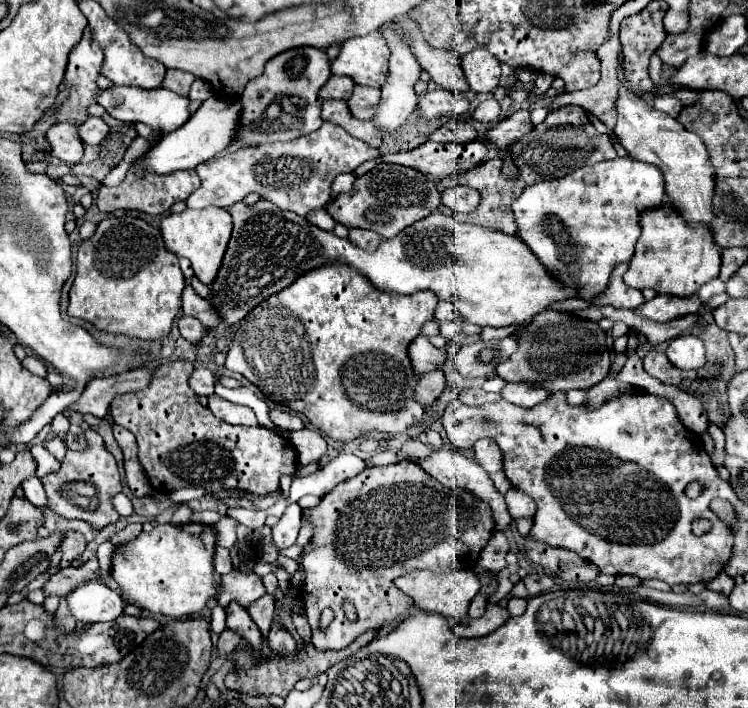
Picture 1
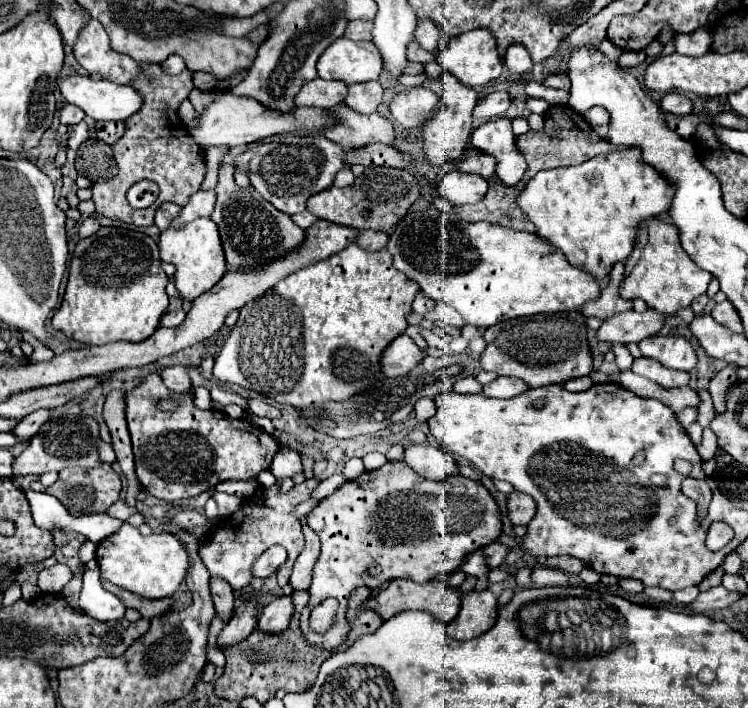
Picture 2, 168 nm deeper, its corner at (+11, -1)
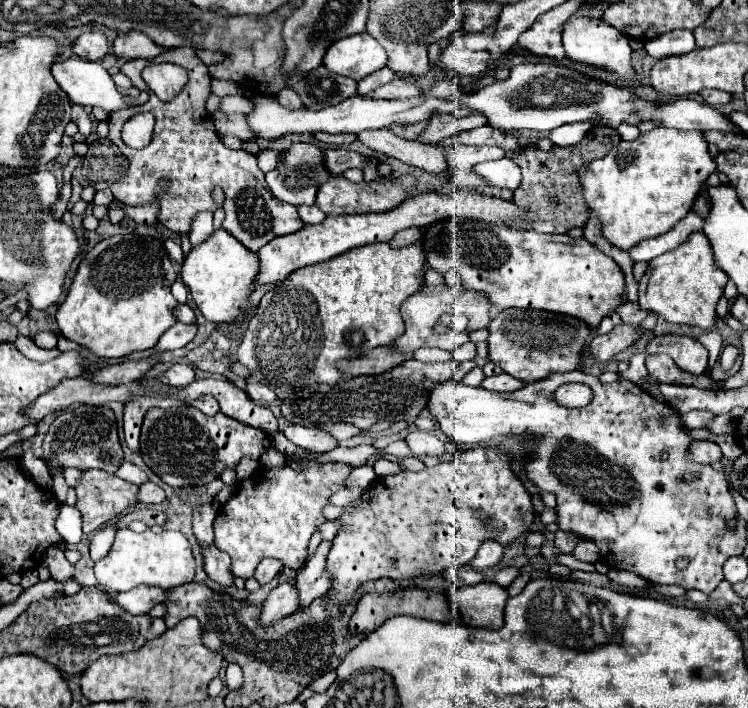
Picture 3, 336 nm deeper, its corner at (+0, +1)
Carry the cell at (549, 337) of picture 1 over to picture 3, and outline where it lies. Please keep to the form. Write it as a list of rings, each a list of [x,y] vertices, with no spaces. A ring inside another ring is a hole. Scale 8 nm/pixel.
[[[518,308],[498,312],[498,316],[490,322],[488,330],[490,360],[506,374],[524,382],[538,382],[554,372],[562,374],[580,370],[586,356],[586,340],[590,336],[590,326],[578,318]]]

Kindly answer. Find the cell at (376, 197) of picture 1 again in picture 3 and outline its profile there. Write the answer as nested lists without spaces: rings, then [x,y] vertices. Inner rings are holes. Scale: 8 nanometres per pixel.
[[[392,174],[374,182],[358,182],[358,184],[348,182],[342,176],[334,176],[328,184],[322,184],[320,192],[316,194],[316,206],[320,206],[324,214],[368,214],[368,212],[378,214],[398,208],[414,188],[416,188],[416,176],[412,174],[402,174],[402,176]]]

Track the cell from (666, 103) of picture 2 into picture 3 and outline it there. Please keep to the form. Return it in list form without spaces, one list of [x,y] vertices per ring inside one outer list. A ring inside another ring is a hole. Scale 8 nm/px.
[[[704,90],[704,92],[700,92],[700,96],[702,96],[702,100],[704,100],[708,106],[712,106],[712,108],[724,106],[724,104],[728,104],[730,98],[732,98],[728,92],[720,92],[720,90]]]

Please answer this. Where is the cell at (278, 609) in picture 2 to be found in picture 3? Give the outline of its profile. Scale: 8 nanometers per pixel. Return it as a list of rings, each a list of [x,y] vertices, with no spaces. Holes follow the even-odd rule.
[[[322,542],[314,556],[306,562],[296,576],[296,590],[298,590],[298,608],[308,608],[316,598],[322,598],[328,592],[328,572],[324,572],[326,556],[330,550],[330,542]]]

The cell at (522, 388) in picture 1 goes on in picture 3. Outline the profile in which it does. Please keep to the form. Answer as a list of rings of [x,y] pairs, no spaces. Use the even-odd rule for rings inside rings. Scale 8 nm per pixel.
[[[500,374],[500,376],[492,376],[492,378],[482,380],[482,388],[496,390],[496,392],[514,392],[514,390],[520,390],[522,386],[524,386],[522,380],[512,378],[508,374]]]

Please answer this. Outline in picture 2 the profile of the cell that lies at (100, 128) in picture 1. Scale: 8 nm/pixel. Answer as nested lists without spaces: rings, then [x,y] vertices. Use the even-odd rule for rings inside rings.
[[[79,122],[79,124],[69,126],[69,144],[67,146],[71,150],[77,150],[87,138],[89,138],[89,130],[87,130],[87,124],[85,122]]]

